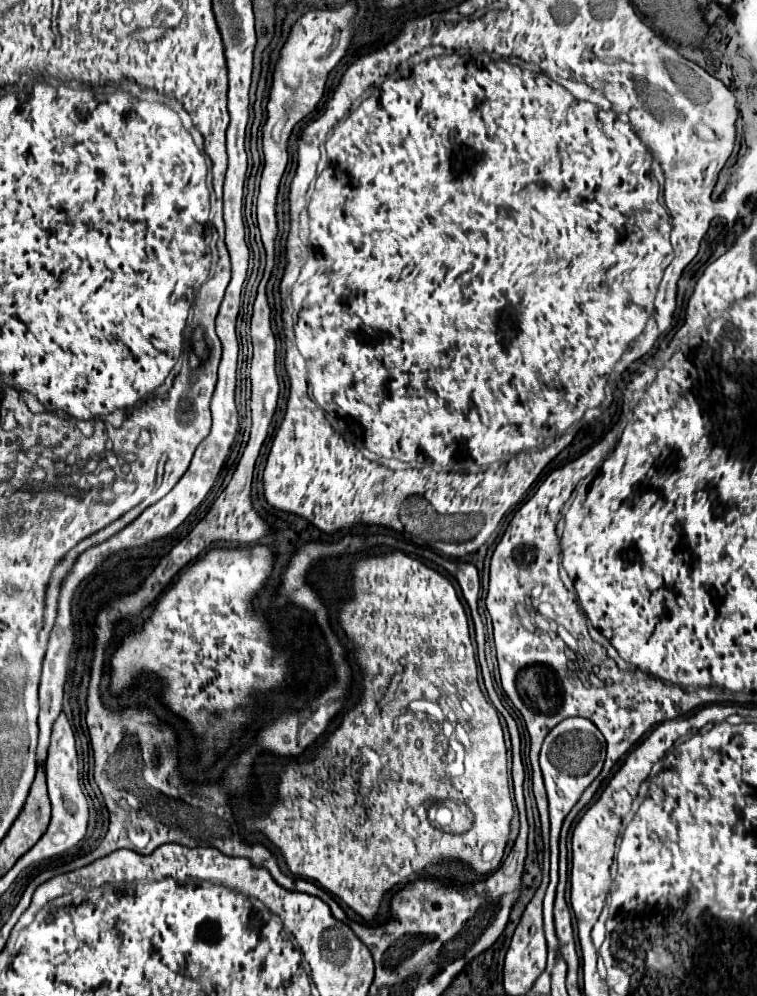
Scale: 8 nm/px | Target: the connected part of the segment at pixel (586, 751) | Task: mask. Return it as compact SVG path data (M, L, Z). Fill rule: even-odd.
M569 717L569 719L565 719L565 721L561 721L561 723L559 723L559 725L557 725L557 727L553 727L553 729L551 729L551 731L549 731L549 735L547 735L547 737L545 737L545 743L543 743L543 749L541 749L541 759L539 759L539 761L541 761L541 771L543 771L543 779L545 779L545 787L547 787L547 797L549 797L549 820L550 820L550 881L549 883L551 883L551 885L548 885L546 893L545 893L545 901L543 901L543 915L545 915L545 938L546 938L546 942L547 942L547 963L546 963L546 968L547 969L547 965L549 965L549 955L557 955L557 953L559 953L559 941L557 941L557 935L555 935L555 925L554 925L554 918L553 918L553 906L554 906L554 900L555 900L555 896L556 896L556 888L558 885L558 881L559 881L559 839L560 839L560 831L561 831L561 827L562 827L562 823L563 823L563 819L565 819L565 817L567 817L567 813L569 813L569 811L571 811L571 809L573 809L573 805L575 805L575 803L577 803L577 801L579 801L579 797L581 797L581 795L583 795L583 791L585 791L585 789L587 789L587 787L589 787L589 785L591 785L591 783L593 783L593 779L595 779L595 777L597 777L597 775L599 775L599 773L601 773L601 769L603 769L603 763L605 763L605 747L607 747L607 743L605 743L605 737L603 737L603 735L601 735L601 731L599 731L599 729L597 729L597 727L595 727L595 725L593 725L593 723L591 723L591 721L589 721L589 719L585 719L585 717Z

